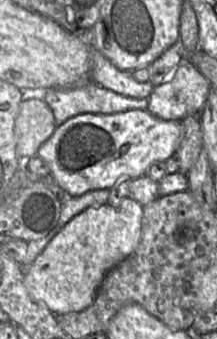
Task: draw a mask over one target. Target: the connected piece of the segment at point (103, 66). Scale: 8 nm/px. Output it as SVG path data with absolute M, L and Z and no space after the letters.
M90 47L90 78L100 86L120 95L141 99L148 98L153 90L152 84L134 79L132 72L115 67L94 47Z

